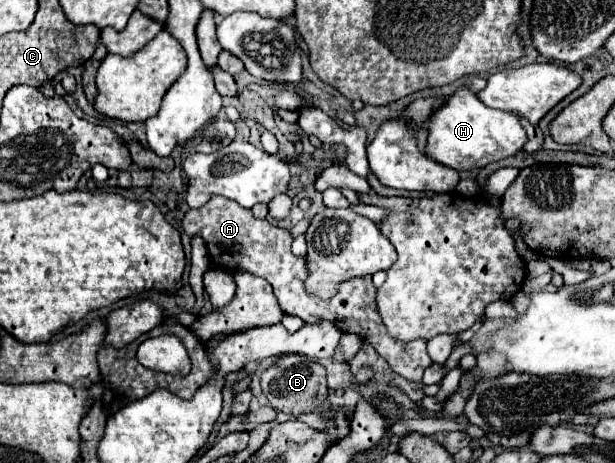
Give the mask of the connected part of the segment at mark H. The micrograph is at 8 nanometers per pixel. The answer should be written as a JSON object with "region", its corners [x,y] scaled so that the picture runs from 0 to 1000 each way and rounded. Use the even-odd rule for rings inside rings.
{"region":[[[746,188],[730,218],[701,248],[691,339],[707,343],[717,356],[730,356],[743,369],[782,365],[792,352],[815,348],[850,322],[857,292],[841,257],[828,240],[811,240],[785,227],[776,205],[759,188]]]}

